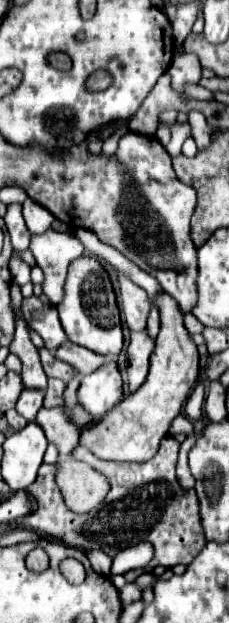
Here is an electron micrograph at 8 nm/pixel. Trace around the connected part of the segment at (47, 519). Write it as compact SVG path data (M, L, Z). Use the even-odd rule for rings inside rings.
M164 437L160 441L158 453L144 463L102 461L82 445L74 449L74 457L108 477L112 489L106 501L92 513L72 513L64 505L58 485L54 481L56 465L42 463L36 481L26 489L26 493L30 493L36 499L36 509L28 517L20 519L22 525L32 525L34 531L54 537L64 545L76 547L80 551L104 549L104 553L108 553L110 557L114 557L120 549L128 545L134 545L138 541L150 541L156 551L156 567L174 567L178 563L188 565L206 547L208 541L204 537L204 529L198 515L200 503L196 491L184 491L176 481L178 441L174 437Z

